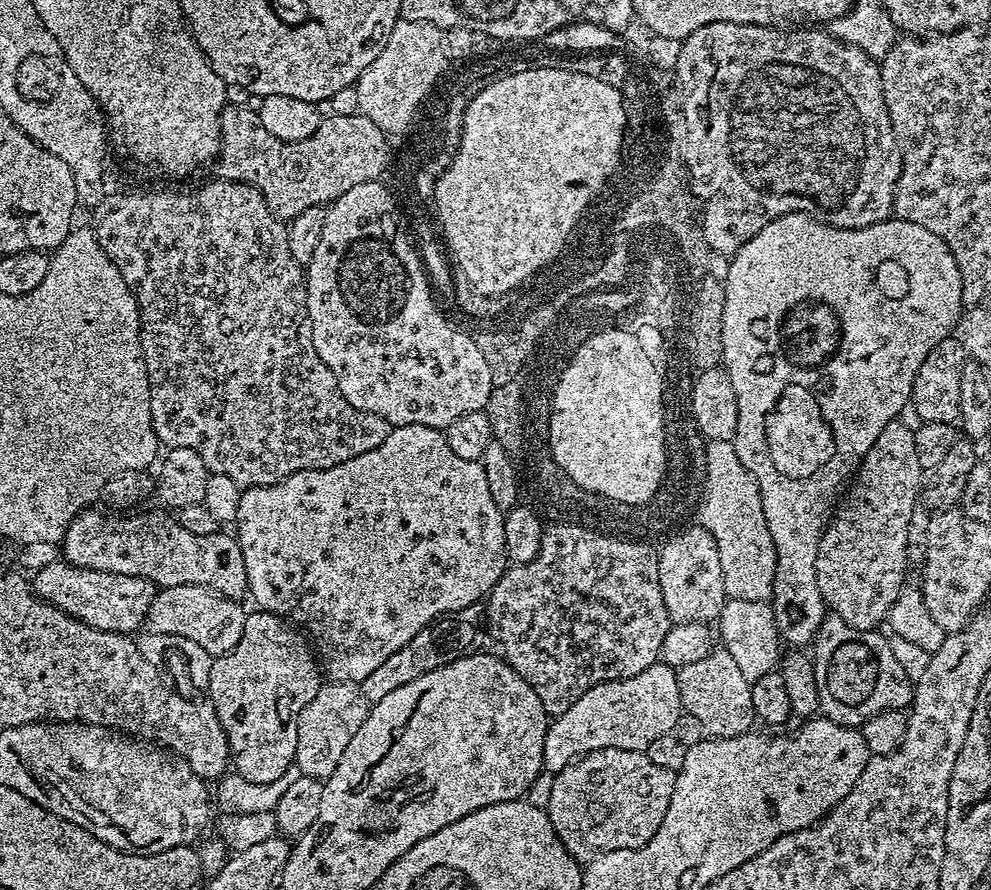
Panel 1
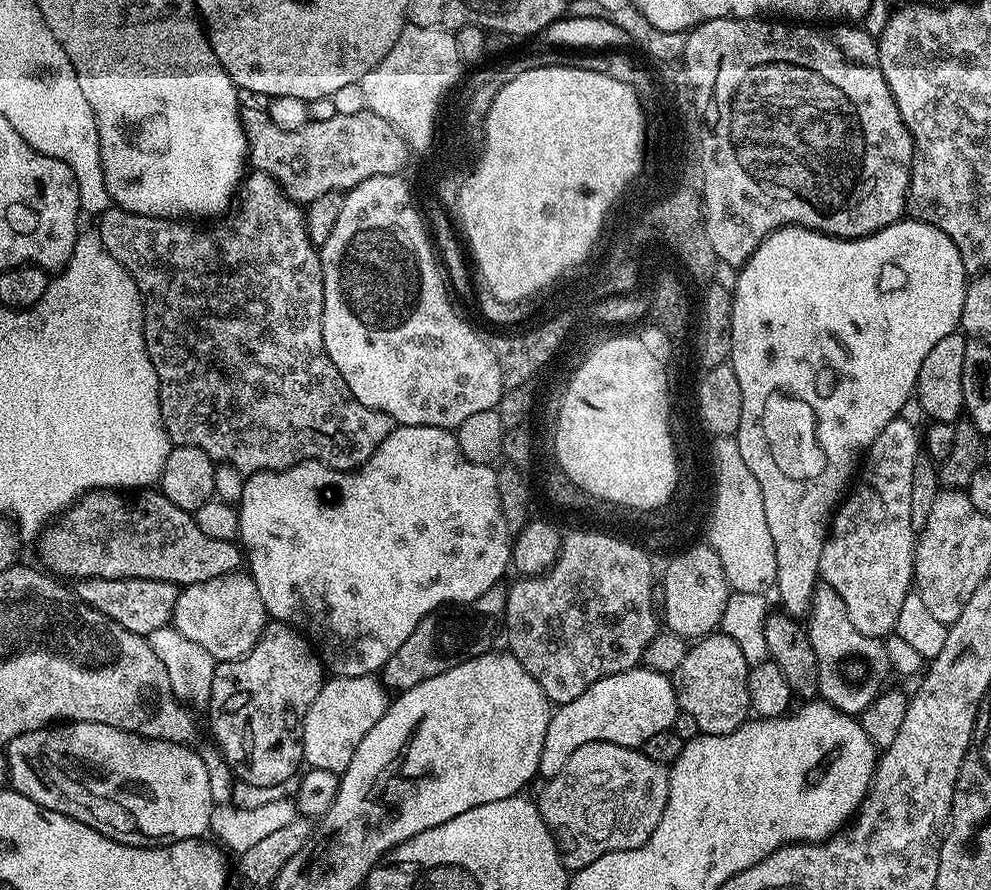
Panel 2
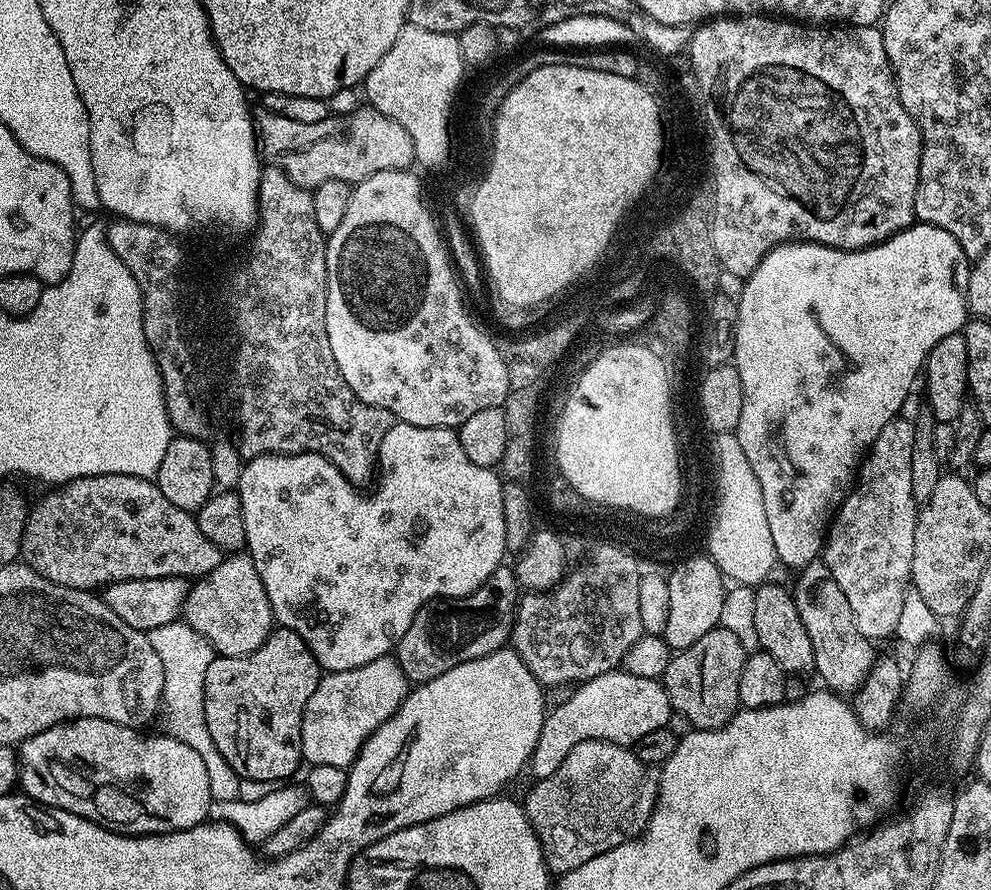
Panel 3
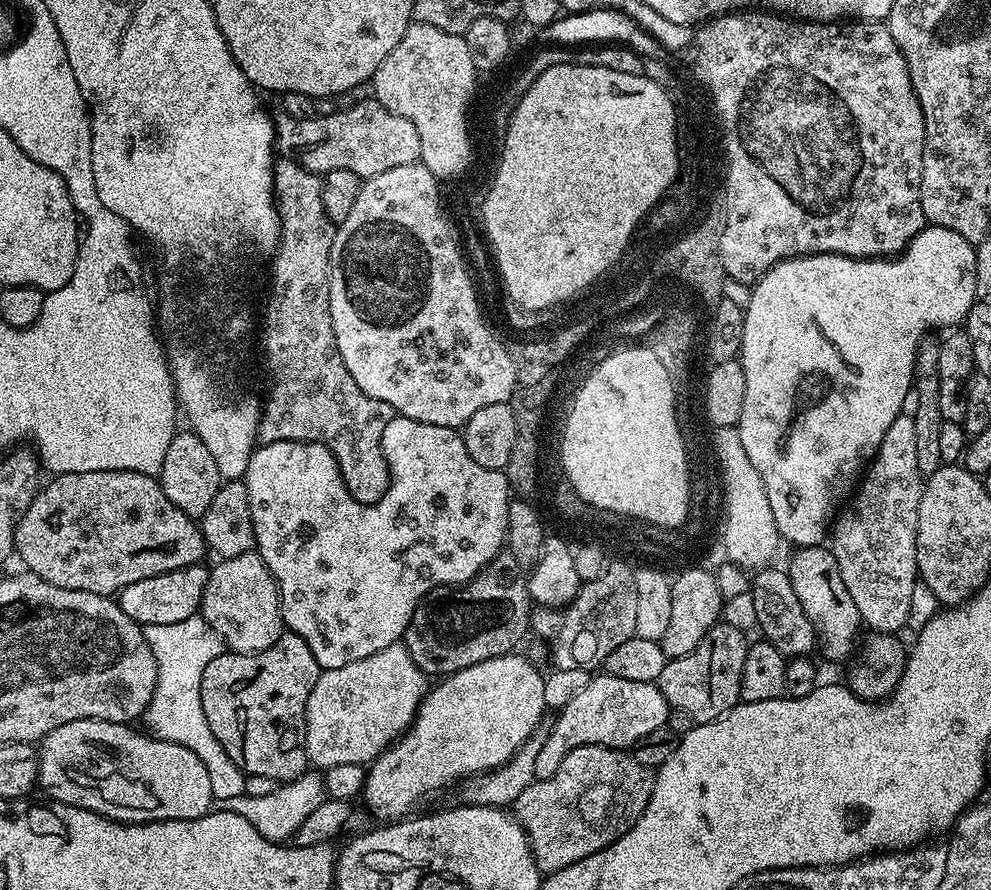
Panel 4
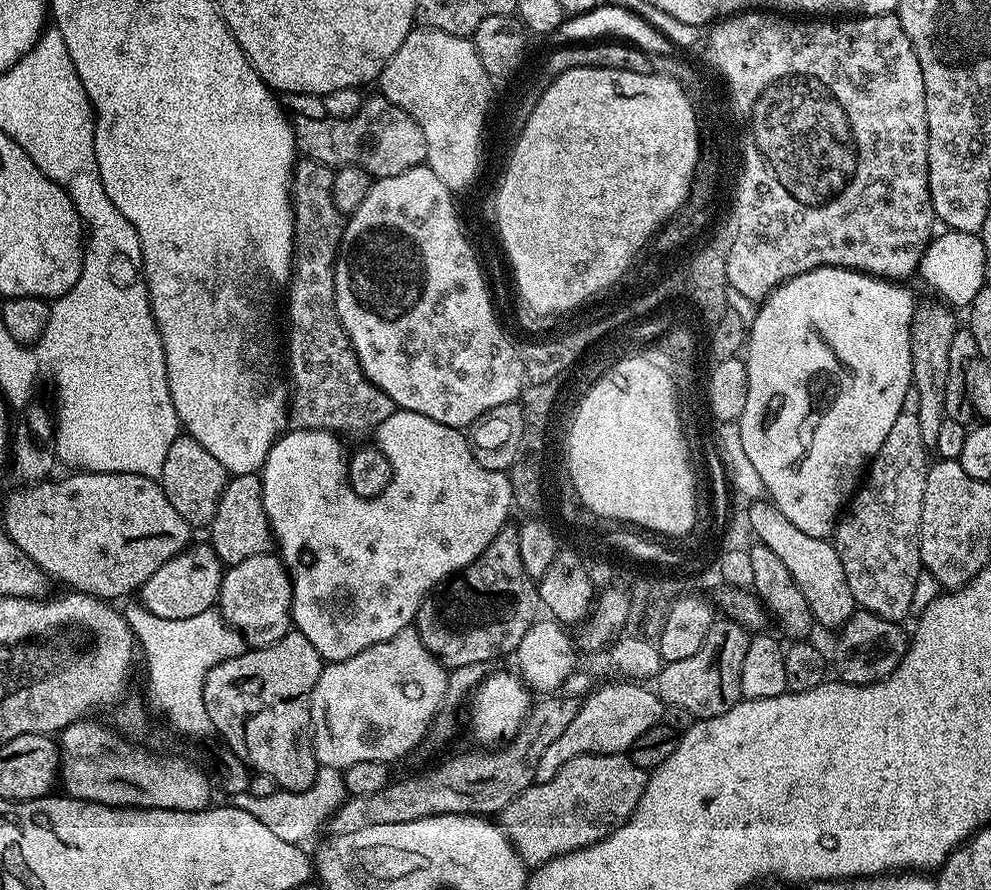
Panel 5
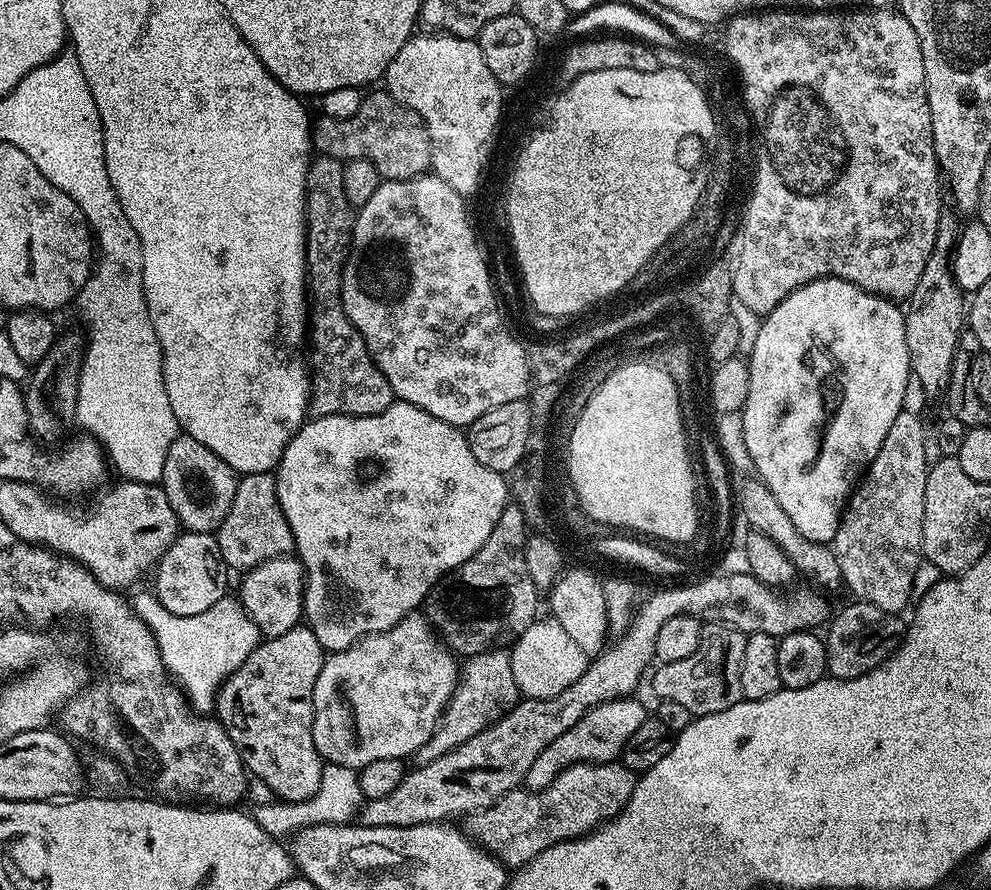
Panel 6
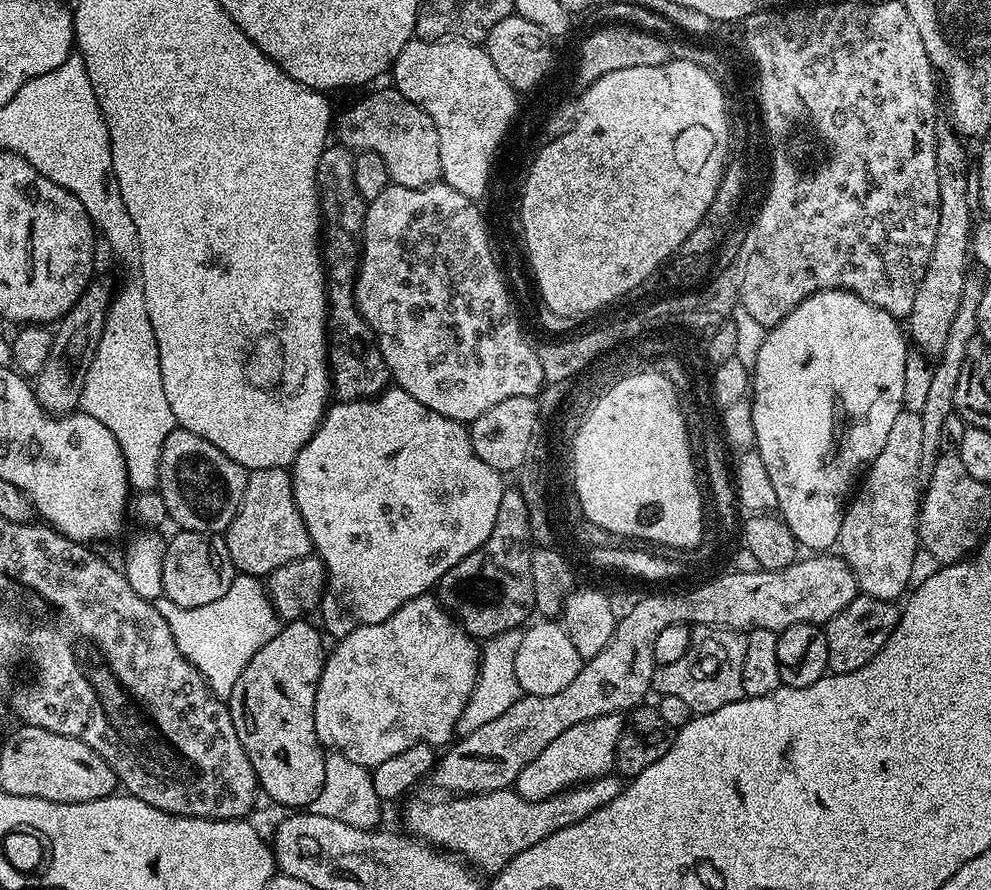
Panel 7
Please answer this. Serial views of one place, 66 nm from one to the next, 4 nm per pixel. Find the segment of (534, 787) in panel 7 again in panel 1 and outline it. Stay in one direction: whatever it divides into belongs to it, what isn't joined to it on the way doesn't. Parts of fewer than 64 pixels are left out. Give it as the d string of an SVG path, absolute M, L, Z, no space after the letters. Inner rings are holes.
M657 662L642 670L642 674L634 674L634 678L602 682L586 690L570 710L549 723L543 771L561 772L587 752L603 748L647 752L650 742L671 732L680 717L682 709L676 674L677 669Z

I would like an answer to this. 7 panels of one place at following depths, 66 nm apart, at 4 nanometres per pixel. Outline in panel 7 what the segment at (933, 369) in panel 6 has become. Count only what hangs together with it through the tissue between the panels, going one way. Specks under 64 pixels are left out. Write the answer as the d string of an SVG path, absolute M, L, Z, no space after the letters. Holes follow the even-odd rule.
M937 123L936 165L938 166L938 198L940 199L938 238L934 238L934 250L930 254L926 274L918 286L918 294L914 296L914 310L910 310L906 318L906 332L911 343L915 347L917 344L921 348L919 351L928 358L939 357L940 351L946 346L950 326L954 323L954 314L958 314L958 306L962 302L962 290L966 279L964 271L968 268L968 260L970 264L974 200L973 197L972 200L968 197L970 164L968 168L968 156L960 143L962 143L961 137L951 123Z

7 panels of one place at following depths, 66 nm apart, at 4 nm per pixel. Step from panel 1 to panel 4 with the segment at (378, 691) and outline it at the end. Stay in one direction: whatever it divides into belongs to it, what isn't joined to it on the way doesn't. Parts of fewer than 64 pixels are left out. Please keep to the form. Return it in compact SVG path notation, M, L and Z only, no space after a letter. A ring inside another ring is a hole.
M501 551L500 555L493 558L473 580L463 585L464 596L460 596L460 592L459 587L449 586L428 593L412 616L410 630L402 637L403 646L410 654L410 658L414 658L416 665L429 678L450 676L478 662L509 655L515 649L512 647L523 638L524 631L526 633L529 631L534 611L533 598L528 592L528 577L525 569L517 565L511 552Z

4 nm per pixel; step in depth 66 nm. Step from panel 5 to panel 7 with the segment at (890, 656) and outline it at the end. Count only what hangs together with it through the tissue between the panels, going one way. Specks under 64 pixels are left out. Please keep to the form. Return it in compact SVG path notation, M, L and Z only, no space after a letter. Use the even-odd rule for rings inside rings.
M858 594L834 618L829 620L824 633L826 634L826 646L828 647L828 666L833 673L853 672L878 654L882 646L891 638L892 631L898 626L901 609L891 600L879 600L873 596Z

